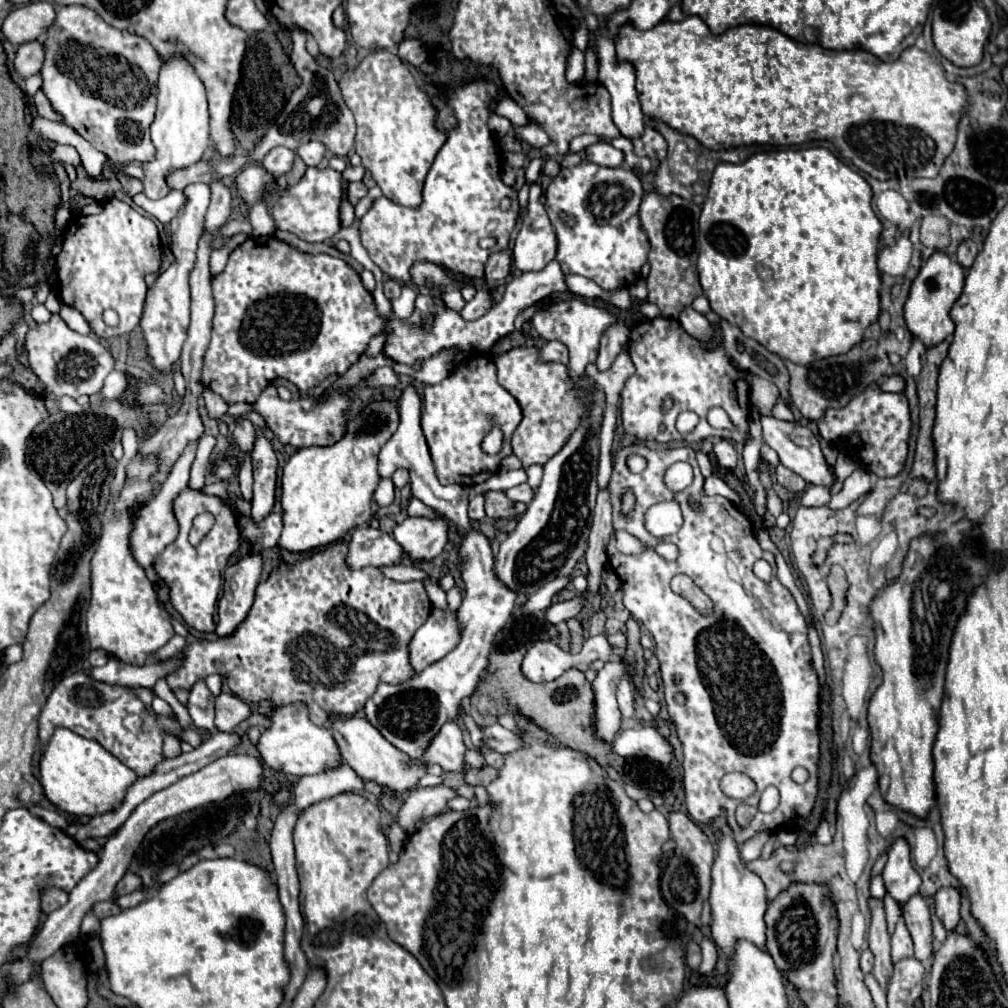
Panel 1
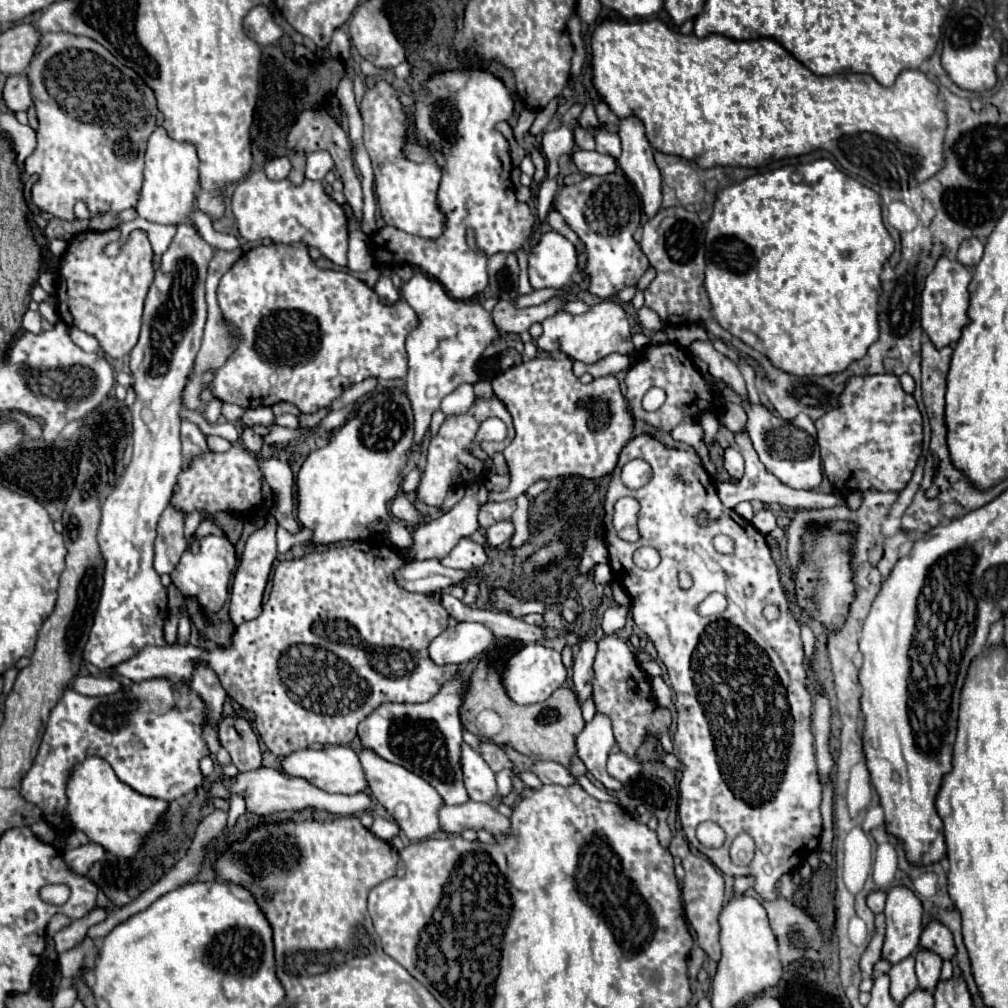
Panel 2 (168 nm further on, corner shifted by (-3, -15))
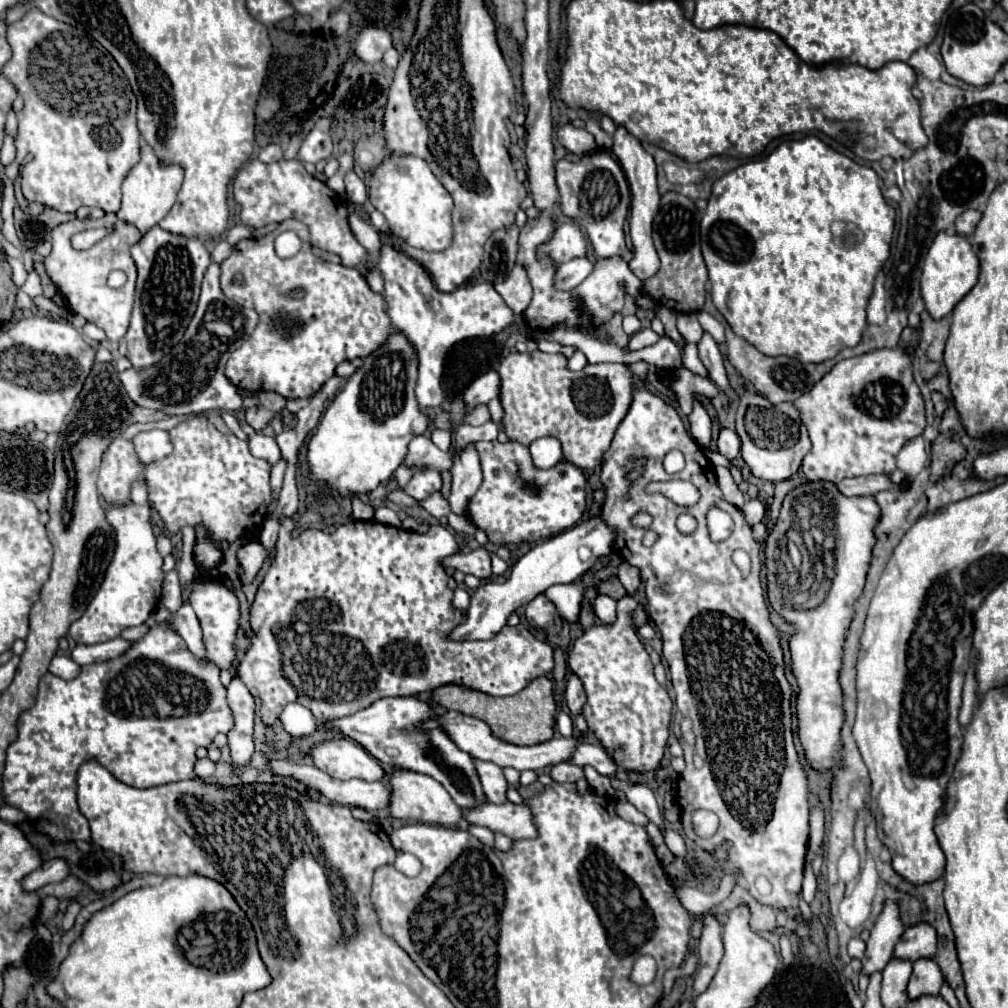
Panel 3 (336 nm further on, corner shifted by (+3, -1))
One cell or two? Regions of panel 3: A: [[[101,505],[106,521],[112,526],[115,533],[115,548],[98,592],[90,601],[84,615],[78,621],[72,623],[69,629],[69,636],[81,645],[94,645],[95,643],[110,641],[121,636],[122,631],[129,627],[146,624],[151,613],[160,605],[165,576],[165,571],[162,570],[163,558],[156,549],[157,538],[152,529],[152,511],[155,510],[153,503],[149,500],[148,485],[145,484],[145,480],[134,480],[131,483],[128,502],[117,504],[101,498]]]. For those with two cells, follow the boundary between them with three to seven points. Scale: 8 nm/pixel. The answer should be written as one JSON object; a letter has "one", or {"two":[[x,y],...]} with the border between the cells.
{"A":"one"}

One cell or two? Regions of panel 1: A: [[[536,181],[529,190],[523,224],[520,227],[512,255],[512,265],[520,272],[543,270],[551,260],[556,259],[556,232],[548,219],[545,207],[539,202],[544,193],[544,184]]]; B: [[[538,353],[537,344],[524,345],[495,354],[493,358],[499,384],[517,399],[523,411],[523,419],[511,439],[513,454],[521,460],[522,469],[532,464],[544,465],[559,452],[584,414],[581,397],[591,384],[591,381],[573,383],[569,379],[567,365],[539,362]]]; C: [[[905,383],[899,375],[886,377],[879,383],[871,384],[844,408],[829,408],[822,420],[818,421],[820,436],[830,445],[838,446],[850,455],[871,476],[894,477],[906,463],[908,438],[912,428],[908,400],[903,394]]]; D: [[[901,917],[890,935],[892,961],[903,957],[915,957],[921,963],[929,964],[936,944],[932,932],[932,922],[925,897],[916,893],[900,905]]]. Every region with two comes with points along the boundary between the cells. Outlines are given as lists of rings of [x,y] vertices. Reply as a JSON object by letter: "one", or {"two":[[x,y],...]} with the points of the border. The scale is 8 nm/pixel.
{"A":"one","B":"one","C":{"two":[[878,383],[877,385],[883,391],[902,393]]},"D":{"two":[[903,919],[913,943],[914,956]]}}

